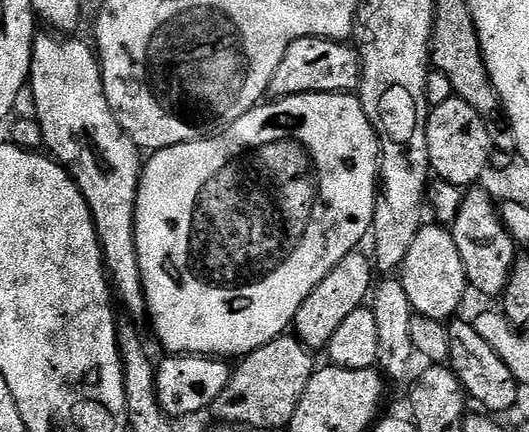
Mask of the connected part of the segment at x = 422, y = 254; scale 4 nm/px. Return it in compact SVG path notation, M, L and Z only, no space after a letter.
M424 225L417 232L417 240L413 240L413 248L409 248L409 256L405 256L401 267L401 281L405 296L409 296L409 304L416 315L447 320L460 313L459 305L469 293L469 285L450 229L434 225Z

